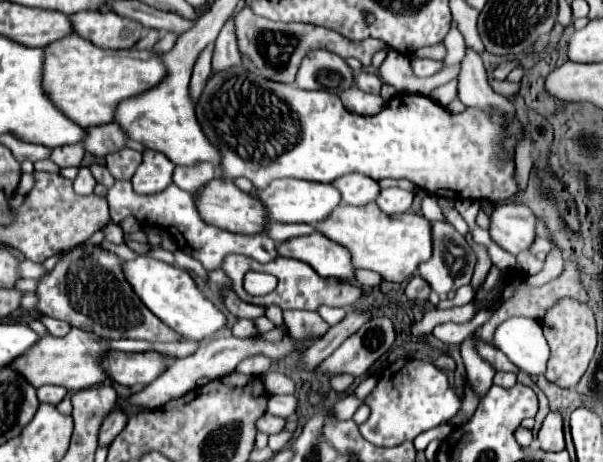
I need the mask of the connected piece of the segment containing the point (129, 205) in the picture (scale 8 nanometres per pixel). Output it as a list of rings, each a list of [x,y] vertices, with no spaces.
[[[115,180],[115,184],[109,188],[107,202],[109,202],[109,210],[111,210],[111,220],[115,224],[119,224],[127,216],[133,216],[141,224],[163,226],[179,242],[177,248],[181,252],[189,254],[191,258],[199,260],[205,270],[219,268],[223,256],[231,254],[231,252],[245,254],[245,256],[249,256],[257,262],[271,262],[277,256],[275,254],[275,242],[265,234],[263,236],[255,234],[255,238],[251,238],[251,236],[243,236],[243,234],[231,234],[227,230],[221,230],[217,226],[203,222],[203,218],[199,216],[199,210],[197,210],[197,194],[185,192],[185,190],[177,188],[175,184],[171,184],[167,190],[159,192],[155,196],[139,196],[139,194],[133,192],[131,182]]]

